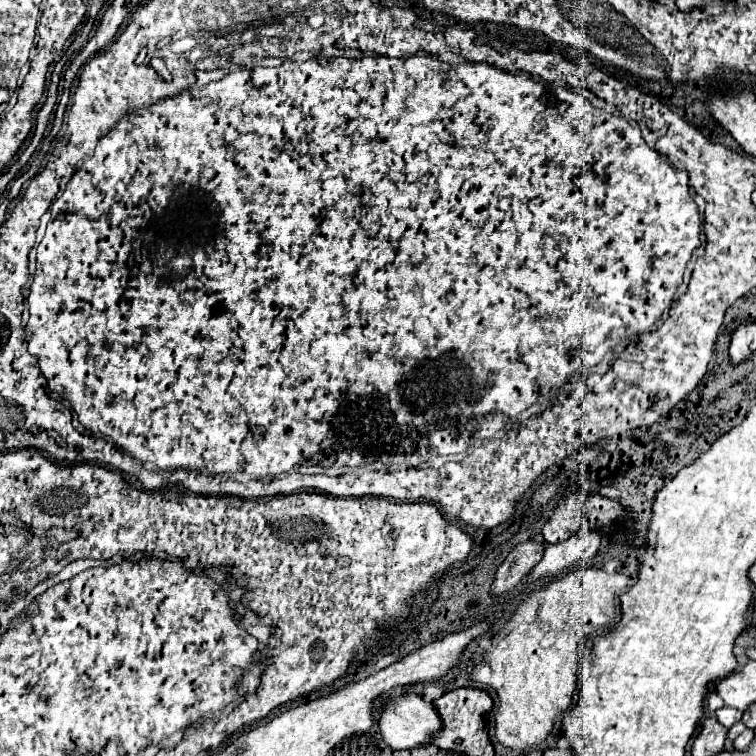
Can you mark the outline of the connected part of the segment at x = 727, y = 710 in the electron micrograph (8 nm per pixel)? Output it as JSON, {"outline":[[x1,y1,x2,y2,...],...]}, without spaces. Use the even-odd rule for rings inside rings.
{"outline":[[722,707,716,711,716,719,724,725,724,727,732,727,736,721,740,721,742,717,742,711,738,709,732,709,732,707]]}

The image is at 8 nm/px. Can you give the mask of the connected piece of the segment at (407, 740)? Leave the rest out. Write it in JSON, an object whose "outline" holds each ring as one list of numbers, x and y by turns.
{"outline":[[406,693,396,699,386,699,386,703,378,711,378,727,386,745,390,745,392,749,414,749,422,743,428,743,430,737,440,731,442,721,432,703,426,703,416,693]]}

